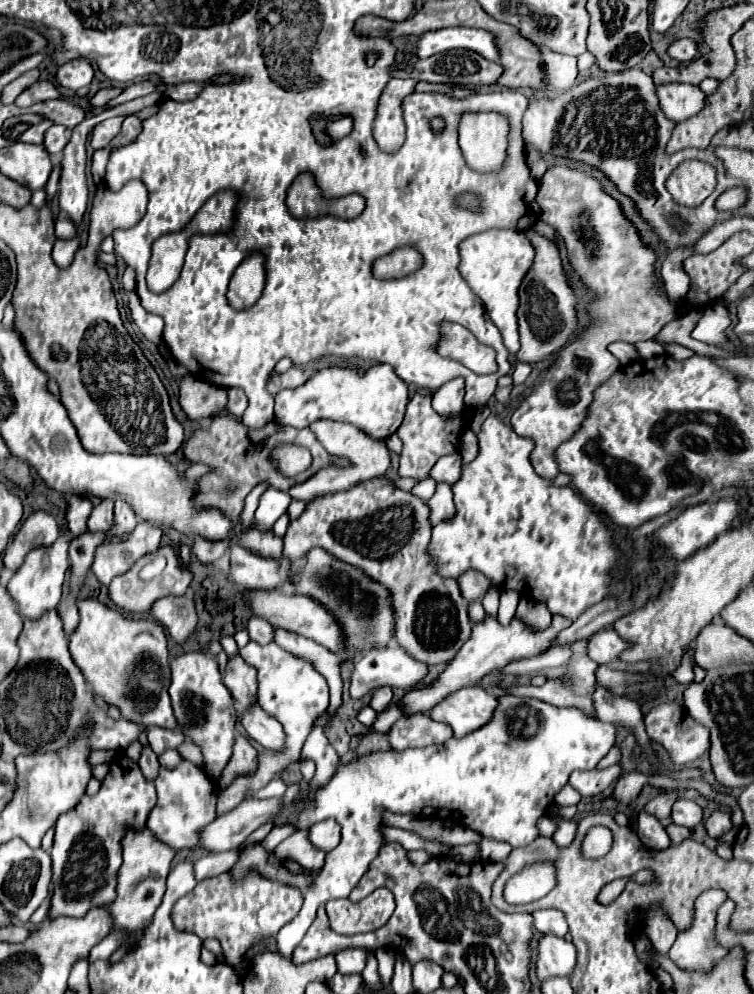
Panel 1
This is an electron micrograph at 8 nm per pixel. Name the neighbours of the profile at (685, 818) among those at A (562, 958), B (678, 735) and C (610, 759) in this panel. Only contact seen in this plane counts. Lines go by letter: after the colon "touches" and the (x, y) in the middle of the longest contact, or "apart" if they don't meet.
A: apart
B: apart
C: apart

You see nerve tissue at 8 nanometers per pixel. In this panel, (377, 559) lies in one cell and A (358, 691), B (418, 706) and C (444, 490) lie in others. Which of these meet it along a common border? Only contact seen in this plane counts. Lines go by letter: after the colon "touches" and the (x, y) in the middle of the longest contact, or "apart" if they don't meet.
A: touches (409, 654)
B: touches (460, 646)
C: touches (429, 513)

